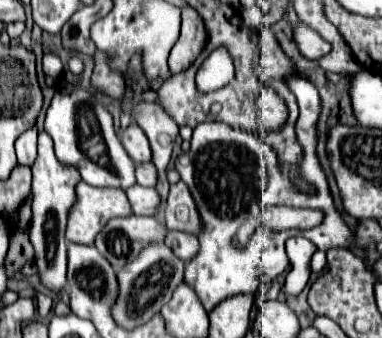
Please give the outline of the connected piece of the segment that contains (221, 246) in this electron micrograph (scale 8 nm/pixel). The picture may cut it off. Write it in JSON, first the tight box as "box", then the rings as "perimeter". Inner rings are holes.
{"box":[175,75,363,311],"perimeter":[[[289,75],[285,79],[287,87],[297,99],[299,105],[299,119],[295,125],[297,143],[303,149],[303,157],[299,161],[299,173],[301,179],[315,187],[315,193],[303,193],[297,189],[289,175],[281,171],[279,157],[271,145],[267,145],[255,131],[235,129],[227,123],[209,121],[201,123],[193,129],[191,137],[191,149],[187,153],[181,153],[175,159],[175,169],[181,175],[181,181],[189,187],[199,217],[203,219],[203,231],[199,233],[199,253],[195,259],[185,263],[185,283],[197,293],[201,305],[209,311],[213,311],[221,301],[243,295],[243,293],[257,293],[259,283],[269,283],[275,277],[279,277],[287,265],[289,259],[285,255],[285,241],[293,235],[303,235],[311,239],[321,251],[327,251],[331,247],[349,247],[357,257],[363,257],[363,249],[353,247],[353,233],[345,225],[343,217],[337,213],[329,185],[325,179],[325,173],[315,157],[315,143],[317,143],[317,117],[321,111],[321,99],[317,89],[299,75]],[[263,165],[267,169],[267,181],[263,189]],[[261,205],[291,205],[291,207],[309,207],[309,209],[321,209],[325,213],[323,221],[313,229],[283,229],[283,231],[263,231],[255,229],[251,235],[247,247],[243,251],[237,251],[231,245],[231,237],[237,233],[237,229],[243,225],[247,215],[259,213]]]}

